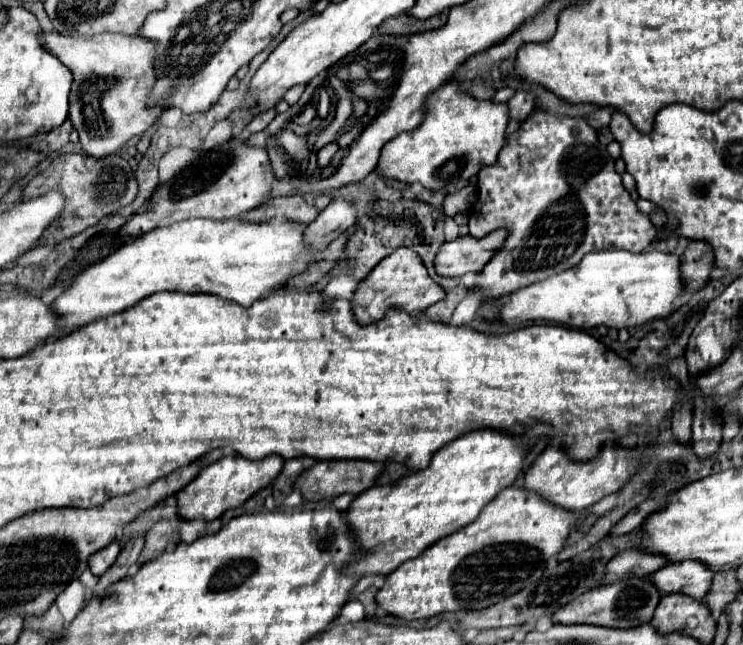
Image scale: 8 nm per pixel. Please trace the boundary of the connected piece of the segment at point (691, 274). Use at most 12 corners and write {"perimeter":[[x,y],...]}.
{"perimeter":[[703,240],[683,254],[691,294],[709,282],[715,250]]}

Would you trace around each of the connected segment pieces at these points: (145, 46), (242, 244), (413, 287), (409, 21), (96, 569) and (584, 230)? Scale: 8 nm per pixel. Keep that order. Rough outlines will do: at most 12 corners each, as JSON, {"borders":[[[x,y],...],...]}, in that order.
{"borders":[[[41,32],[73,72],[69,120],[83,152],[115,154],[147,110],[155,44]],[[189,218],[89,266],[61,334],[161,290],[251,306],[315,260],[305,226]],[[397,248],[359,284],[359,324],[401,308],[419,314],[445,290],[419,254]],[[447,12],[419,20],[399,14],[383,22],[383,34],[415,34],[443,26]],[[117,540],[89,558],[89,568],[95,576],[115,564],[121,546]],[[541,108],[479,172],[475,284],[507,296],[657,236],[585,118]]]}

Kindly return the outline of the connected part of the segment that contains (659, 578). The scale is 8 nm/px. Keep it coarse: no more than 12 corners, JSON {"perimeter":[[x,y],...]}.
{"perimeter":[[699,560],[671,562],[651,580],[661,594],[703,600],[715,572]]}

